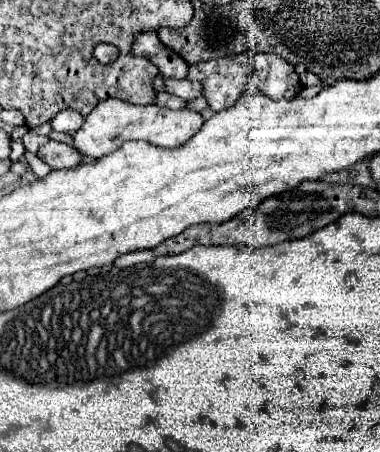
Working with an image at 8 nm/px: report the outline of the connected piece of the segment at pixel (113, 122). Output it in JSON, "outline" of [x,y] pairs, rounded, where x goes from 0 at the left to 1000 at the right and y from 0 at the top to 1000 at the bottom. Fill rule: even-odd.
{"outline":[[[274,221],[263,226],[221,265],[216,283],[200,292],[195,314],[216,345],[226,350],[268,350],[321,323],[332,310],[384,310],[405,323],[426,327],[468,327],[474,319],[495,314],[526,283],[537,265],[521,248],[505,243],[442,243],[426,235],[353,235],[326,221]]]}

